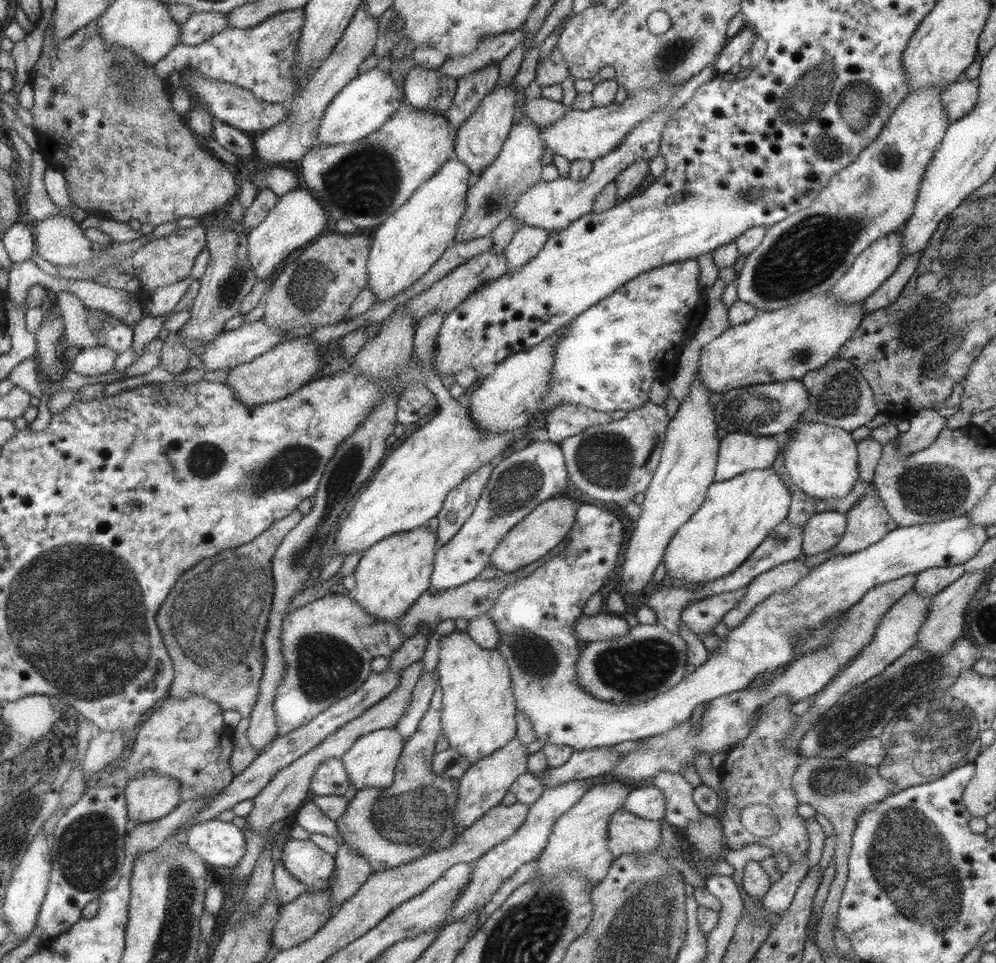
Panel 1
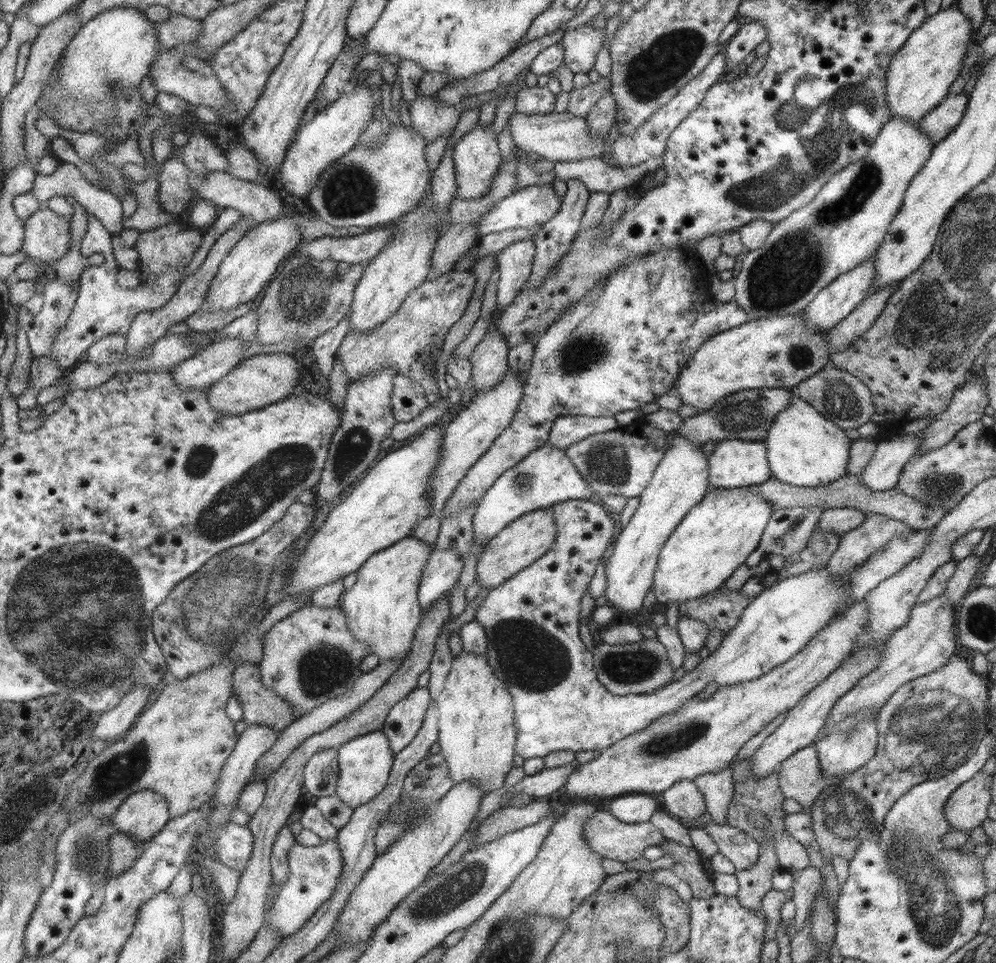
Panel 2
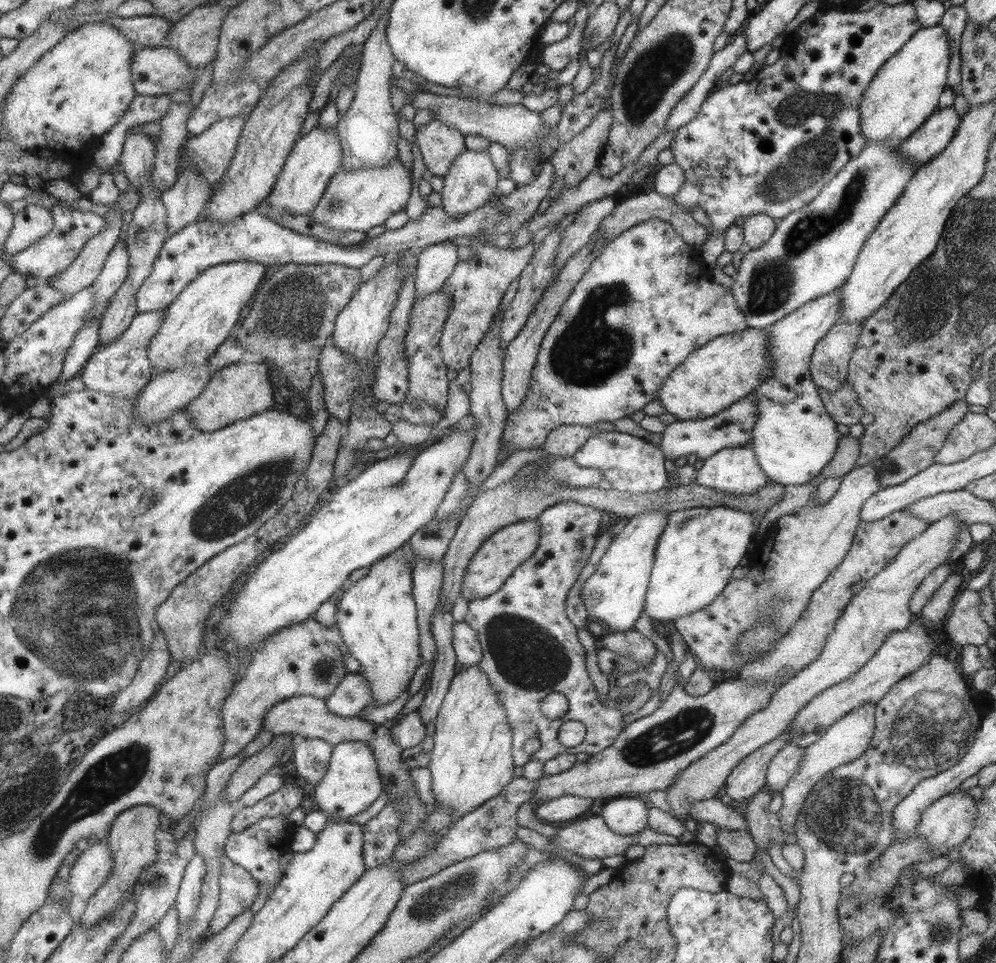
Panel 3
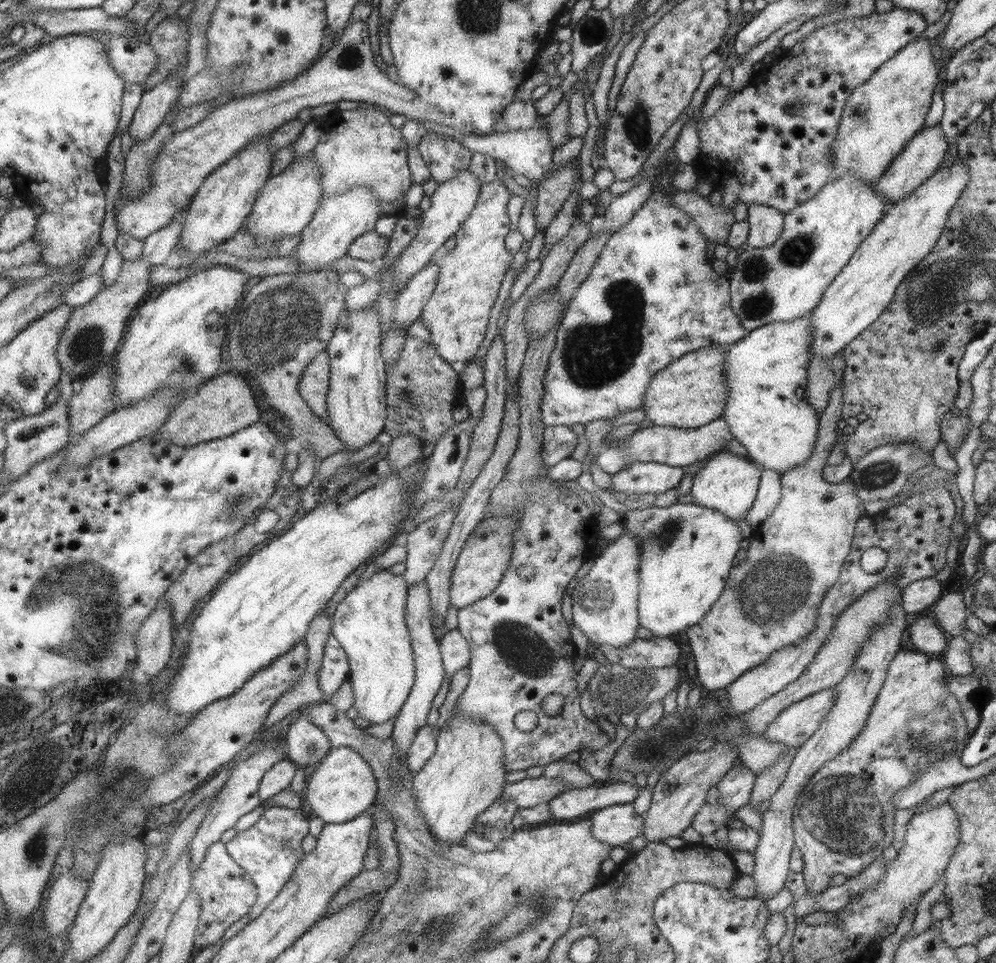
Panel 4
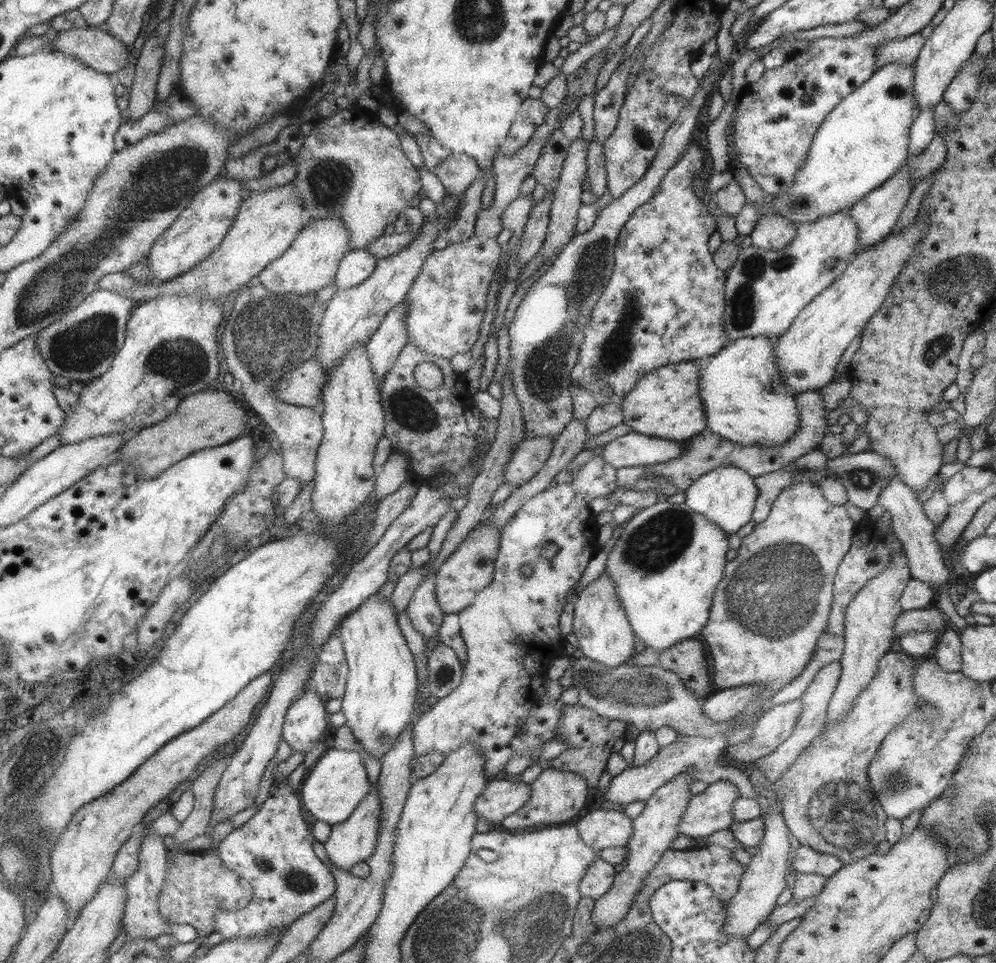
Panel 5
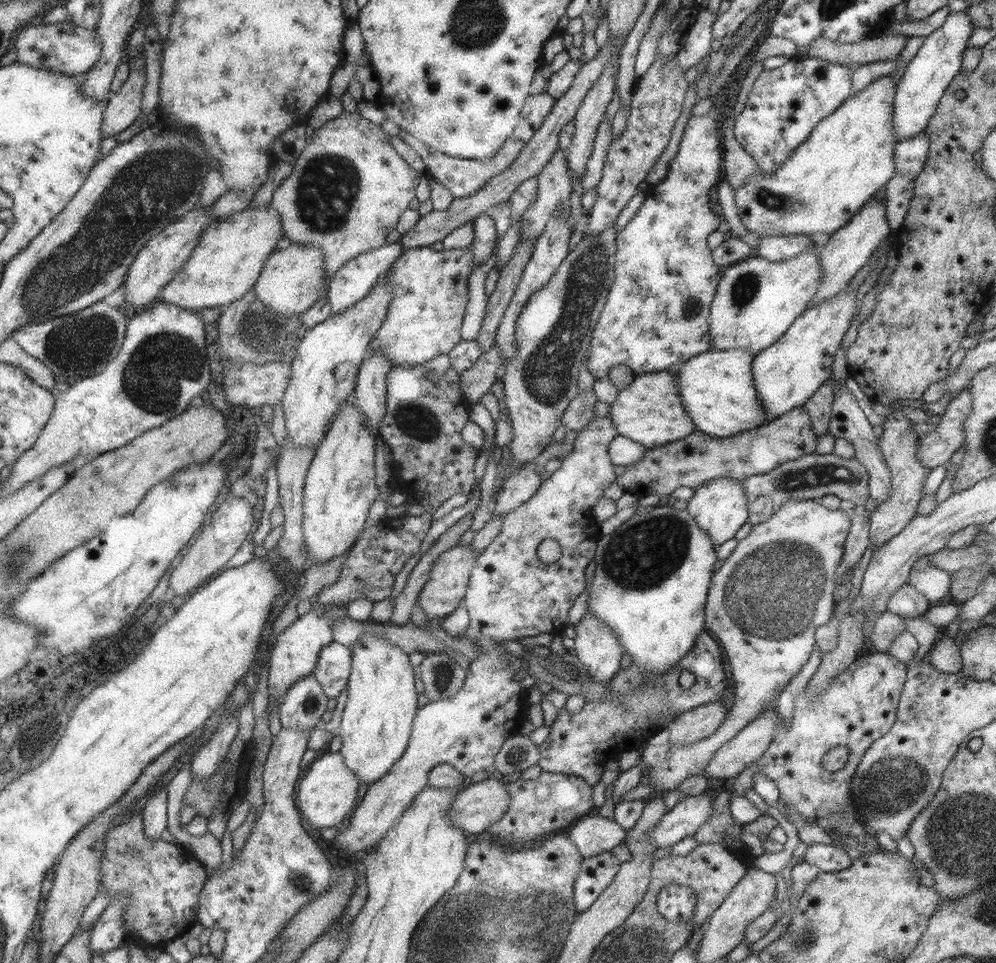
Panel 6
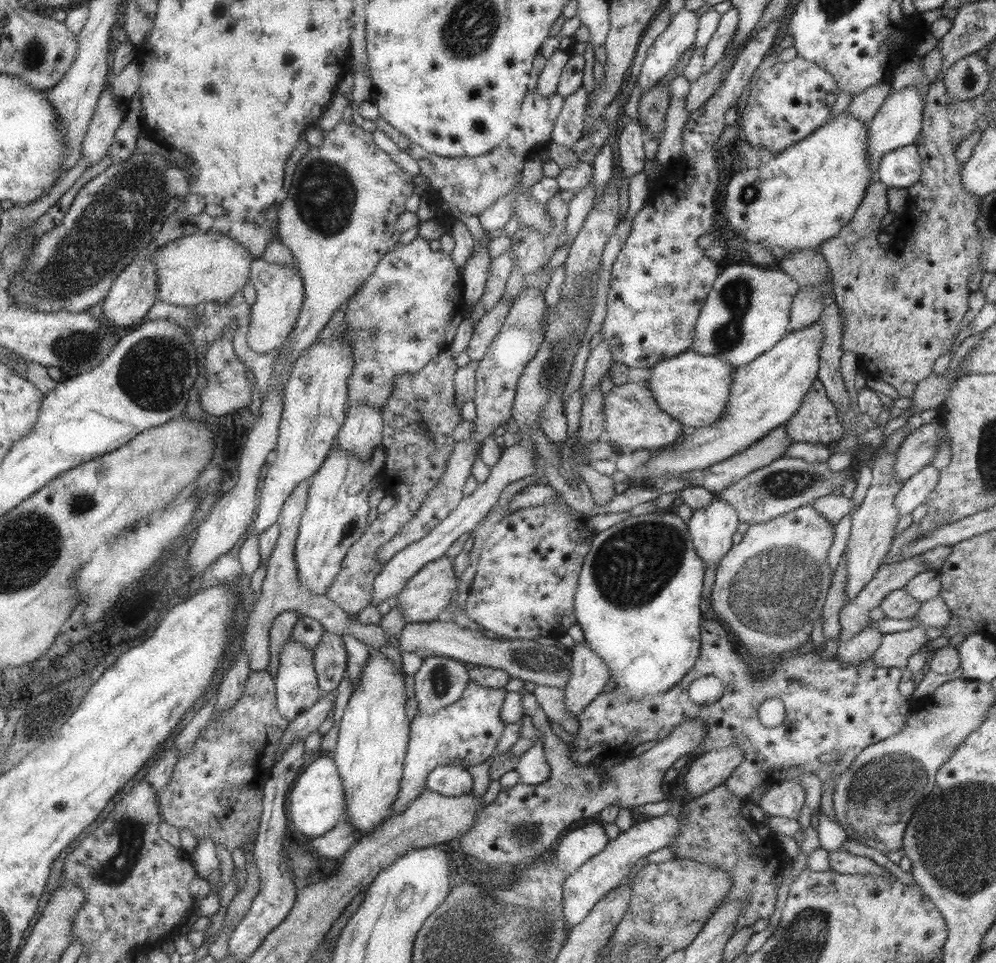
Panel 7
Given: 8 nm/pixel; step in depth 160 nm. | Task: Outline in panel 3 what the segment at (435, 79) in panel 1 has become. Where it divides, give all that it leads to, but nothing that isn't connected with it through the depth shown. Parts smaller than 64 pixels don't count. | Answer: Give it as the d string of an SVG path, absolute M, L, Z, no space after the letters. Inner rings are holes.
M439 119L414 127L415 141L427 171L445 177L457 154L465 152L464 134Z

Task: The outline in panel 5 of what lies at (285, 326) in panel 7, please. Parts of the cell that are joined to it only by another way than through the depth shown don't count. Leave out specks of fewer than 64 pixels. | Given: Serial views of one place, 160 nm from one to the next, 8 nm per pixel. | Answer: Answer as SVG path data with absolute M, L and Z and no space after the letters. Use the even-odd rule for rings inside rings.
M325 217L308 221L304 228L296 235L291 246L281 256L270 262L255 277L267 290L276 293L317 292L323 286L334 282L341 257L349 251L349 230L345 228L341 218Z

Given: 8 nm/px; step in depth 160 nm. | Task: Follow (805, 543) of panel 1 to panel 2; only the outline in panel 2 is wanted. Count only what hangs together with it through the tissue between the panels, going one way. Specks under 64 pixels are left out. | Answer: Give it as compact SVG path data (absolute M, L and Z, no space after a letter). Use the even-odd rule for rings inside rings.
M829 508L822 510L816 522L816 528L821 532L834 532L841 536L848 530L853 530L864 521L867 512L854 508Z

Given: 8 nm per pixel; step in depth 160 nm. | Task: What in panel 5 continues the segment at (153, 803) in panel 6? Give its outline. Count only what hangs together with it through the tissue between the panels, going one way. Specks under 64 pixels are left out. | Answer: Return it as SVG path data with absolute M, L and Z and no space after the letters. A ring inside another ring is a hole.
M148 832L139 845L138 869L126 880L127 900L125 903L124 913L118 928L118 934L127 931L127 938L147 937L154 939L156 936L171 934L177 939L177 942L191 942L196 938L195 928L184 924L182 928L177 923L170 923L158 913L158 892L162 889L165 879L166 854L167 848L164 846L162 836Z

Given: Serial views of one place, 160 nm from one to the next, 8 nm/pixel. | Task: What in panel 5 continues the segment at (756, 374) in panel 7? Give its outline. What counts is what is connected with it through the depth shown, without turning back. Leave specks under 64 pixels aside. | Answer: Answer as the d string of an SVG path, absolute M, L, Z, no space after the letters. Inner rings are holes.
M917 219L898 234L888 234L879 242L854 253L839 279L825 287L801 310L788 329L777 337L775 359L779 374L794 394L819 389L832 380L836 364L864 324L881 308L912 250L924 235L925 227Z

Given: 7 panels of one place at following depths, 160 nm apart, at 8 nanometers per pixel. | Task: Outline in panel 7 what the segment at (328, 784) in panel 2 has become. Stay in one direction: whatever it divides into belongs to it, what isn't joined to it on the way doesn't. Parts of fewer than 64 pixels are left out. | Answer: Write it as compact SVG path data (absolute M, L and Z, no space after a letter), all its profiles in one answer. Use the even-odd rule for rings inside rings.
M289 635L283 644L283 649L279 655L277 674L274 679L276 710L288 721L292 721L304 710L311 708L320 700L322 694L317 685L317 677L312 661L312 649L306 650L300 642L296 642Z

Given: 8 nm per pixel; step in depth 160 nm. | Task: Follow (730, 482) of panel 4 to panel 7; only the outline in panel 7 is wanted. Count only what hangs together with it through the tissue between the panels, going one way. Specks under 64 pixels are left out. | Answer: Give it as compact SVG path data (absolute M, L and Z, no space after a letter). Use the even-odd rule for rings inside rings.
M719 494L700 509L693 510L686 522L695 552L703 563L704 570L717 568L719 560L732 545L739 524L737 511Z

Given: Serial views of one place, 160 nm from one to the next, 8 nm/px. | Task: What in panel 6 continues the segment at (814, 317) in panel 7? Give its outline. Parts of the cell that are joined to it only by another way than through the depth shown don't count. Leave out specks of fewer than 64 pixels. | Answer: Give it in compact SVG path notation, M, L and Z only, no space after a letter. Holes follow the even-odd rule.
M869 199L868 202L841 228L838 228L828 238L828 241L820 250L820 263L823 276L819 286L809 301L808 307L837 294L837 291L844 289L852 276L864 264L866 264L879 244L887 236L891 236L891 230L887 218L885 218L885 204L881 199Z

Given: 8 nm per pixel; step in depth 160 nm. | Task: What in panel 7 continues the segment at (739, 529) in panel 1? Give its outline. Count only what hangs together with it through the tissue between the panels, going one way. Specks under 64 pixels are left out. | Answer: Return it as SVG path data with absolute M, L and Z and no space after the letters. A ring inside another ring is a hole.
M667 510L629 515L592 538L577 578L574 616L590 649L609 667L608 680L614 682L625 700L641 700L671 689L697 660L703 574L703 563L695 552L687 523Z

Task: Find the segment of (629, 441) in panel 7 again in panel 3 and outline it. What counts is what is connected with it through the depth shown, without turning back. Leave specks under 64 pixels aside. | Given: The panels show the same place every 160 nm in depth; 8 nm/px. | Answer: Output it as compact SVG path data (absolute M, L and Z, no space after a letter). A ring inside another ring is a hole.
M747 327L741 332L712 338L696 348L668 374L657 392L657 400L667 413L679 420L713 416L753 392L770 374L773 366L767 354L767 346L768 334L760 328Z

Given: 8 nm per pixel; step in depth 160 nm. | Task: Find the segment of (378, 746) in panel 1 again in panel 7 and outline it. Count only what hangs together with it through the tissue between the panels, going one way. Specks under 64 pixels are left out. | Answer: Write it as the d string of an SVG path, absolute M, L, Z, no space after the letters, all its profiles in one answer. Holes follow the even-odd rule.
M326 756L309 759L301 769L291 786L289 793L289 822L294 831L305 838L323 836L335 826L344 814L345 793L340 774L337 772L334 760Z

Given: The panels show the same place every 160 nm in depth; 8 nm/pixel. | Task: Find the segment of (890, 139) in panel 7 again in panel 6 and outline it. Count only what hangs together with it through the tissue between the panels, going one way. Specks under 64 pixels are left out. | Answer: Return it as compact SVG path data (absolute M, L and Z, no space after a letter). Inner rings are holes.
M967 7L963 10L949 13L945 20L931 34L924 37L916 55L907 63L903 76L895 84L893 97L893 136L896 142L913 138L923 132L929 118L939 105L939 99L946 93L953 78L961 69L963 51L972 33L972 22Z

